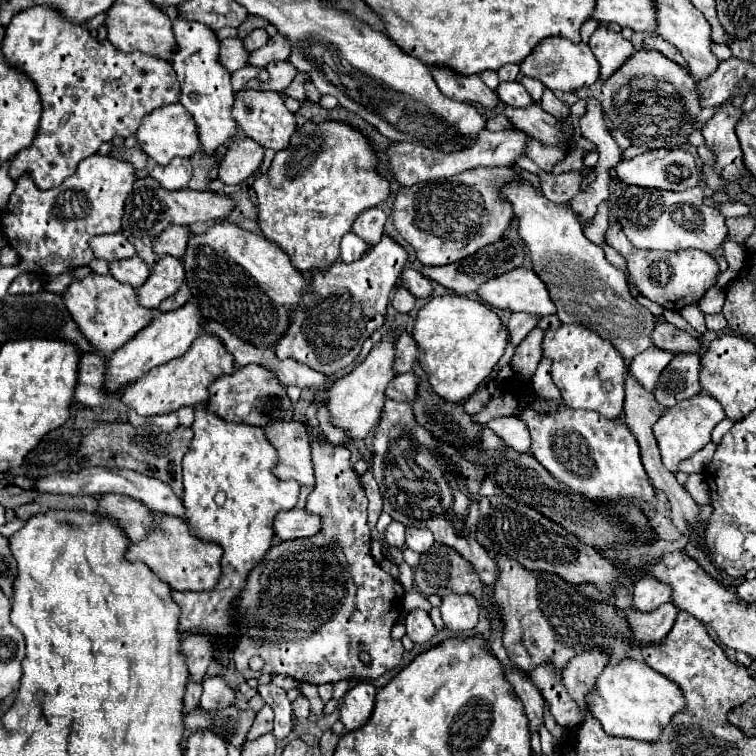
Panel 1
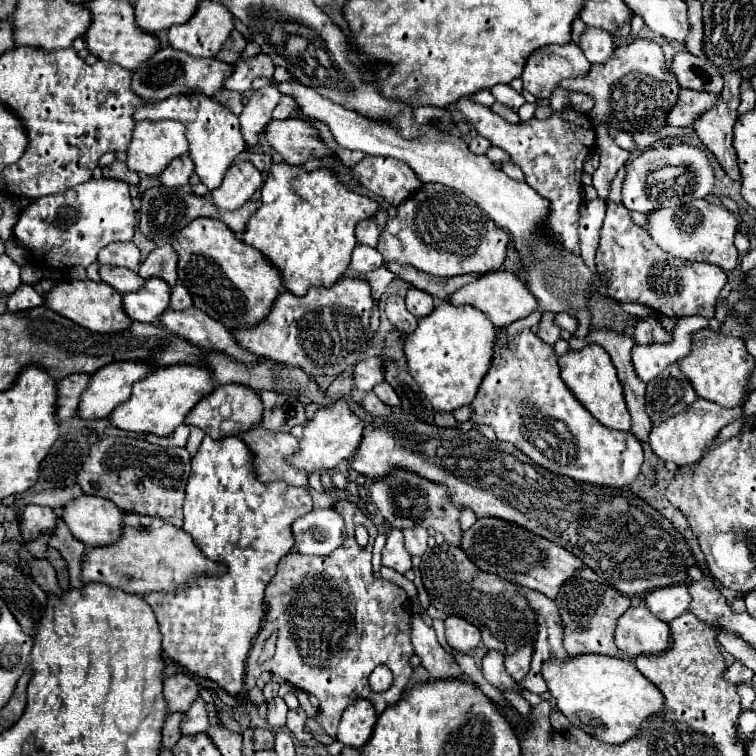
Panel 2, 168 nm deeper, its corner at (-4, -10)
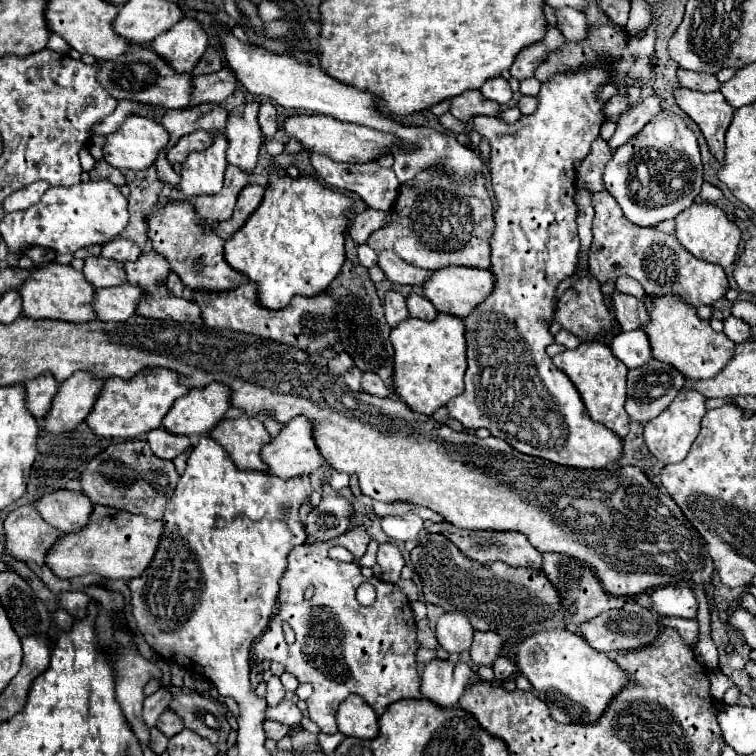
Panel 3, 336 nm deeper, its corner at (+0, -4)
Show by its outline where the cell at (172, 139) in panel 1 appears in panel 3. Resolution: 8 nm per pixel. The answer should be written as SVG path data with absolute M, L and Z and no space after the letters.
M129 116L129 120L125 120L125 124L121 124L117 132L107 136L103 158L111 166L121 170L147 170L149 166L153 166L159 152L167 148L167 144L169 144L169 132L163 128L163 124L147 116Z

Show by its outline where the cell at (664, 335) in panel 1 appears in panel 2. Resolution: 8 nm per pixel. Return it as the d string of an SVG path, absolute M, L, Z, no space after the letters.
M645 316L639 318L633 326L633 340L637 344L653 344L653 342L669 342L671 336L665 332L665 328L659 324L657 318Z

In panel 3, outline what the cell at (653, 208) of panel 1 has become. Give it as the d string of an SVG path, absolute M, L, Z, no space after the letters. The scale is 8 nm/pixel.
M705 200L703 202L693 202L691 208L681 212L679 216L675 216L673 236L695 258L719 264L723 268L727 268L735 262L737 248L739 248L739 242L741 242L741 230L737 228L737 224L733 224L719 206L715 206L711 202L705 202Z

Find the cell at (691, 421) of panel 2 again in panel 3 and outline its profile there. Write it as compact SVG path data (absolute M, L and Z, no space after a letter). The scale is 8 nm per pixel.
M683 388L679 392L679 396L669 404L667 410L663 410L657 418L653 418L651 422L645 424L645 428L643 428L645 446L649 448L649 452L655 458L659 458L665 464L685 460L691 444L695 442L695 438L699 434L699 424L701 424L701 418L705 416L705 412L707 412L707 398L701 396L701 392L697 392L697 390Z

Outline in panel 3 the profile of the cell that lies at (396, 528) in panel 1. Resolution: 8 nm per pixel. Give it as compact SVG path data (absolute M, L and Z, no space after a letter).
M391 542L379 544L379 550L377 550L377 564L379 564L381 570L383 570L383 580L395 584L395 582L399 580L401 568L403 568L403 564L405 564L399 546L395 546L395 544L391 544Z

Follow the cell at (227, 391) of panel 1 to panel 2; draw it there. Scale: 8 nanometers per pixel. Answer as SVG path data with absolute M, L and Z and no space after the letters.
M225 384L225 386L217 386L209 396L197 402L195 410L191 410L189 418L185 418L185 424L201 428L211 438L225 438L245 432L253 424L259 424L261 414L263 414L263 404L259 394L255 394L251 388L241 384Z

